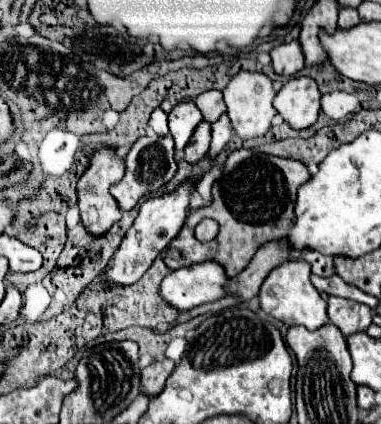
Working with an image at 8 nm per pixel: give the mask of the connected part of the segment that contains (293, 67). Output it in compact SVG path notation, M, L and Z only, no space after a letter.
M298 41L278 45L276 49L270 51L270 57L272 57L274 71L284 77L292 77L304 67L304 55Z

